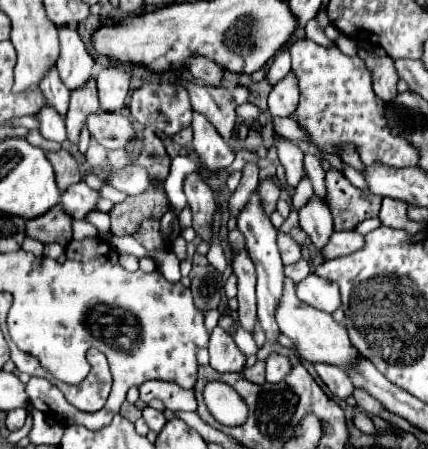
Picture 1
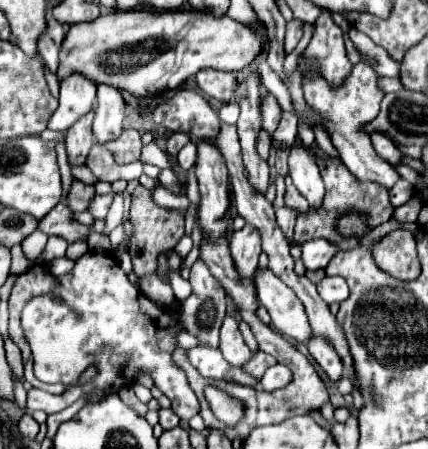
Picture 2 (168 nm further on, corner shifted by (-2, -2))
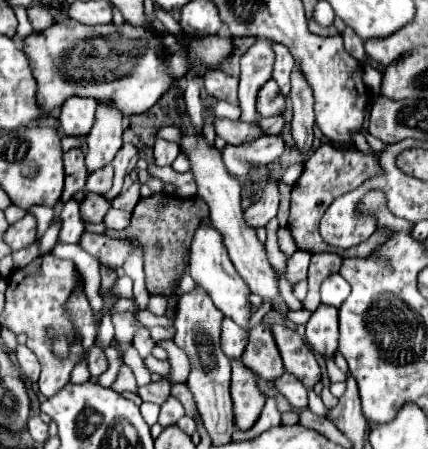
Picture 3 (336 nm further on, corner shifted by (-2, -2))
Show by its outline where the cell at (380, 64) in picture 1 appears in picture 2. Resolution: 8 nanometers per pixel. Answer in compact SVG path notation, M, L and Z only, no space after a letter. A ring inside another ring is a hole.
M360 61L354 65L352 75L346 79L344 87L340 87L340 89L328 87L328 83L318 77L302 81L302 89L304 89L304 99L308 101L308 105L314 111L318 111L320 115L324 115L324 125L328 127L332 145L338 149L342 163L352 171L352 175L356 179L360 179L362 183L372 181L372 183L380 183L382 187L392 189L394 183L400 179L398 171L388 161L384 161L382 157L376 155L376 151L370 143L370 137L360 131L360 127L364 123L372 121L380 111L384 91L378 87L378 79L380 79L380 75L376 75L376 69L370 63Z

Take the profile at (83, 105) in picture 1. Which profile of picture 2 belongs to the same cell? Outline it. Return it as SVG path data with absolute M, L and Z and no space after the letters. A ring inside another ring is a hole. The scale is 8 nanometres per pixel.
M94 109L84 115L84 119L78 119L68 131L66 131L66 151L68 151L68 161L74 165L84 165L90 147L94 145L94 135L92 135L92 119L94 119Z

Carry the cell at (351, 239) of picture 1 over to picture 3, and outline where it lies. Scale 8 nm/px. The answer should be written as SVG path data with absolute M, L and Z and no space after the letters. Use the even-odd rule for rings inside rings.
M296 251L286 265L286 279L294 287L296 283L306 279L308 273L308 263L310 263L310 253L308 251Z

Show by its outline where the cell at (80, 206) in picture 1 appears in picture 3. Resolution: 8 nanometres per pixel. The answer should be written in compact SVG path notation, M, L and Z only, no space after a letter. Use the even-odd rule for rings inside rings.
M110 209L108 215L104 217L104 225L108 229L116 229L116 231L122 231L126 229L130 223L130 213L128 211L120 211L120 209Z

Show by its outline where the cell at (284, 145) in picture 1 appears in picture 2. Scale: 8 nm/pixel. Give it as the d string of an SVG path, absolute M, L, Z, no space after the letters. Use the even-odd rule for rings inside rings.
M268 95L262 103L262 129L268 131L270 135L274 135L274 131L280 123L280 113L282 113L282 109L280 109L278 101L274 99L274 95Z

